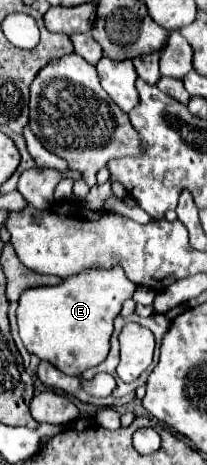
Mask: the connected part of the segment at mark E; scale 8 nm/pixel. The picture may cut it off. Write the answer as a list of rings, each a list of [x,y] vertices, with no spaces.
[[[119,267],[87,269],[55,287],[27,289],[17,307],[19,335],[29,353],[49,361],[65,375],[81,377],[85,369],[99,365],[107,357],[113,319],[119,315],[123,301],[133,297],[135,289]]]

